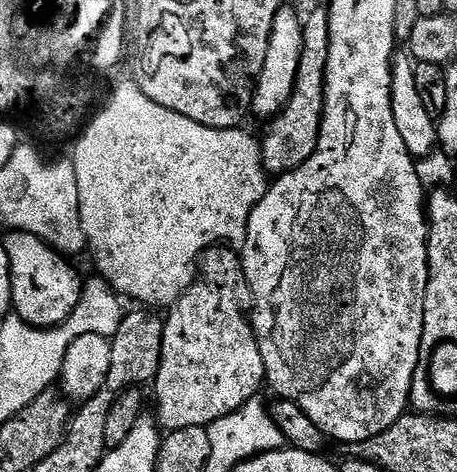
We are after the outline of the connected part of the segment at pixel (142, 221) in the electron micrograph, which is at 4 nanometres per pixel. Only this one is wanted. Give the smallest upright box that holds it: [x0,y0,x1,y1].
[71,83,267,306]

